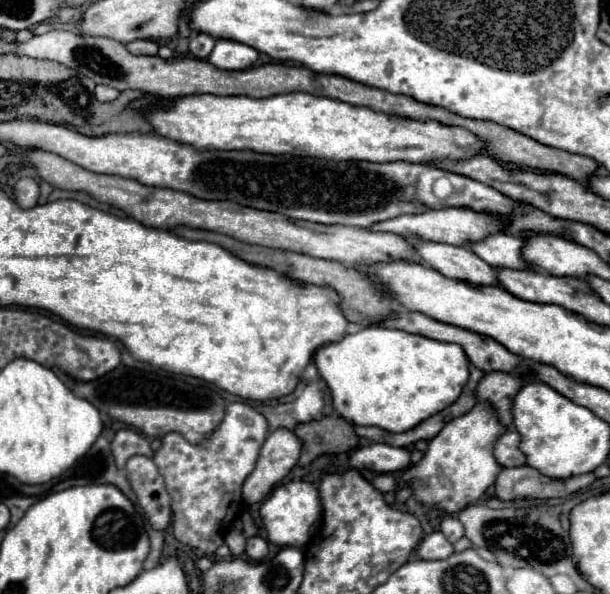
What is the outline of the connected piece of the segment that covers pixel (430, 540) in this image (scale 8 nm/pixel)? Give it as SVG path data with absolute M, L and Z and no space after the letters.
M434 532L420 542L416 554L422 560L442 560L442 558L448 558L454 554L454 544L448 542L442 532Z

